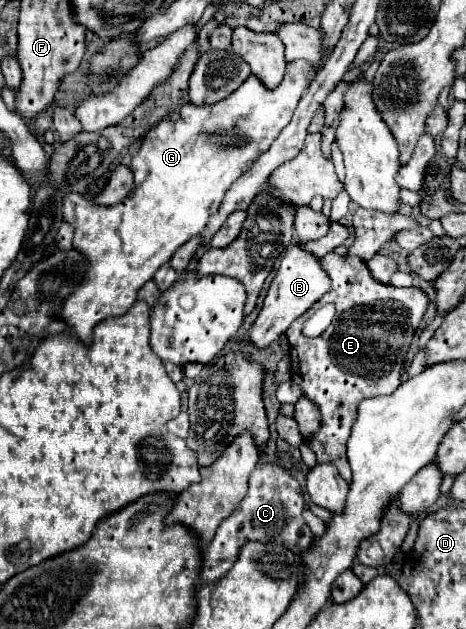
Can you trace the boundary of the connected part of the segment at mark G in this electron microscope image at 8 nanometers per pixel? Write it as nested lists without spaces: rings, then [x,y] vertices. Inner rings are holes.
[[[295,60],[287,64],[285,78],[277,88],[267,88],[257,76],[245,80],[231,96],[219,100],[219,104],[211,106],[193,106],[183,104],[179,110],[179,120],[161,120],[161,124],[153,126],[143,144],[139,154],[131,160],[131,172],[135,174],[135,186],[131,194],[115,204],[115,206],[99,206],[87,202],[81,194],[67,194],[63,198],[63,218],[67,224],[73,226],[75,238],[73,248],[89,258],[89,268],[85,270],[85,282],[79,286],[71,296],[67,296],[63,304],[61,318],[67,326],[77,334],[83,342],[91,342],[93,326],[105,318],[123,316],[133,302],[137,300],[137,290],[153,278],[153,274],[171,260],[173,252],[183,246],[189,238],[199,236],[207,226],[207,220],[219,212],[219,204],[227,194],[227,188],[243,174],[251,164],[273,144],[279,132],[291,122],[291,116],[307,92],[309,82],[317,74],[313,64],[305,60]]]

